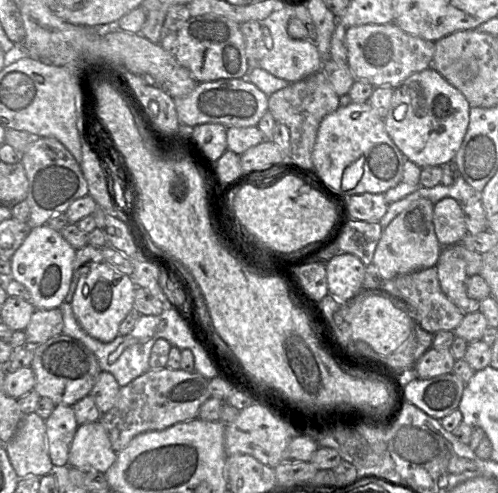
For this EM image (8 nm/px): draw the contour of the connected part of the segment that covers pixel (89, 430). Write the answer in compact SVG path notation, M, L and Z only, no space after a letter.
M99 421L78 426L68 455L68 465L80 469L94 469L105 473L115 462L117 452L112 448L109 437Z

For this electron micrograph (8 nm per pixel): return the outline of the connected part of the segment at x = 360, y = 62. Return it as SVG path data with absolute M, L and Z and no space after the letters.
M395 23L365 24L346 29L347 64L357 80L366 81L374 87L386 86L397 88L405 79L416 72L423 71L432 65L435 53L435 42L410 35Z

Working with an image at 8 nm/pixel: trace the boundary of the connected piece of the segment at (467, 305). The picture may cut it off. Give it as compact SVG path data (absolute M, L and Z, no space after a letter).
M455 246L443 247L436 264L438 280L444 294L464 314L479 311L480 301L467 294L465 260L458 254Z

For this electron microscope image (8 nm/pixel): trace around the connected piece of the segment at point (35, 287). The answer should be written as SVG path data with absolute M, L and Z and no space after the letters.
M42 225L31 229L21 246L10 259L12 279L29 291L30 303L36 310L59 308L68 294L73 278L76 250L59 231Z

